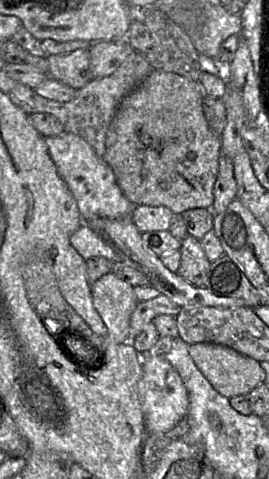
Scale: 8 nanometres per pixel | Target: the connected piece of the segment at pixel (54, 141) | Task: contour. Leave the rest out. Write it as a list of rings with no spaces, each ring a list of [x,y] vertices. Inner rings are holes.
[[[67,132],[44,138],[58,174],[75,198],[84,222],[94,218],[131,218],[134,206],[121,191],[111,167],[84,139]]]

